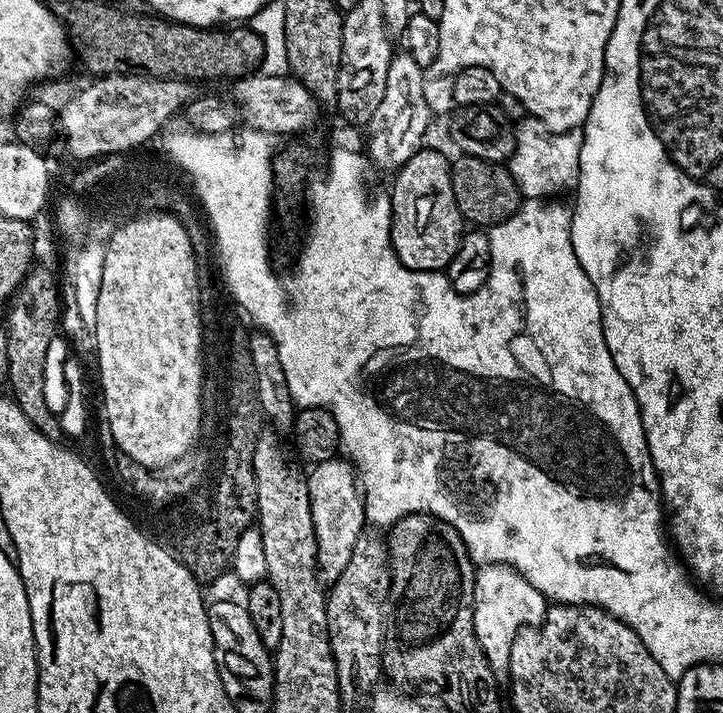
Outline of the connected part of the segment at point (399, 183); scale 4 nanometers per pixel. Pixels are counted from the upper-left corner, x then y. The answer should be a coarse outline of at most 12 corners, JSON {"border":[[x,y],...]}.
{"border":[[421,147],[395,173],[392,248],[447,269],[466,231],[449,157]]}

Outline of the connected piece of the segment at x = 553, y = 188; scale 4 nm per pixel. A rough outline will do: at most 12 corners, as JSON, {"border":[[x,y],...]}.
{"border":[[515,125],[506,167],[525,199],[573,187],[583,131]]}

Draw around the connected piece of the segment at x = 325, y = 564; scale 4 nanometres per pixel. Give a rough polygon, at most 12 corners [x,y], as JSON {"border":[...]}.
{"border":[[344,458],[306,476],[316,570],[338,579],[365,531],[358,473]]}

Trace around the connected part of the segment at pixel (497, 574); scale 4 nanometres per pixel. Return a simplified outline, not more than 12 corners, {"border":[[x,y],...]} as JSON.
{"border":[[505,564],[477,571],[474,634],[493,673],[539,628],[543,594]]}

